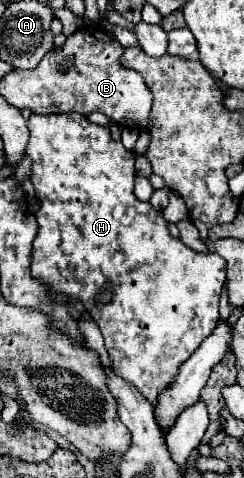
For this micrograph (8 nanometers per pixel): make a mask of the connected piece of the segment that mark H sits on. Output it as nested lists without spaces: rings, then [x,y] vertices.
[[[68,112],[68,114],[32,114],[28,118],[28,130],[30,130],[30,140],[26,146],[26,154],[32,158],[32,176],[30,182],[34,184],[36,196],[40,200],[40,210],[36,212],[36,222],[38,222],[38,234],[32,242],[32,276],[40,282],[44,282],[50,290],[68,296],[70,300],[78,300],[84,304],[86,312],[90,314],[90,318],[98,324],[104,342],[106,342],[106,350],[110,354],[112,360],[112,372],[128,382],[132,382],[146,398],[148,402],[156,408],[160,392],[166,390],[172,380],[178,374],[178,368],[184,360],[188,360],[194,352],[196,346],[200,346],[204,334],[208,334],[208,330],[212,330],[212,322],[216,322],[218,318],[218,300],[220,300],[220,290],[226,282],[226,262],[224,258],[216,256],[216,254],[198,254],[194,250],[190,250],[186,244],[182,244],[178,238],[174,238],[168,230],[168,222],[164,220],[160,210],[154,210],[150,206],[150,202],[140,202],[134,196],[134,178],[136,178],[136,170],[134,170],[134,152],[126,150],[120,142],[114,142],[110,136],[110,130],[98,124],[92,124],[84,114],[76,114],[76,112]]]

